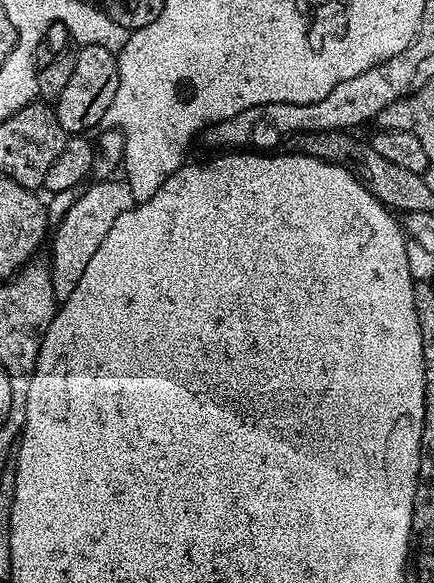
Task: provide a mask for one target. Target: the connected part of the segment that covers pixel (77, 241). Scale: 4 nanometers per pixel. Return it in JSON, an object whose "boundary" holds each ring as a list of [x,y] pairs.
{"boundary":[[[99,179],[94,183],[96,185],[88,184],[76,196],[67,214],[54,226],[53,236],[49,241],[49,246],[51,245],[49,268],[53,279],[53,295],[59,303],[69,299],[69,295],[73,295],[77,283],[81,283],[81,275],[85,275],[85,267],[89,267],[89,259],[93,259],[97,247],[101,247],[101,242],[105,240],[105,235],[109,235],[109,231],[114,229],[117,218],[136,204],[135,194],[126,180]]]}

